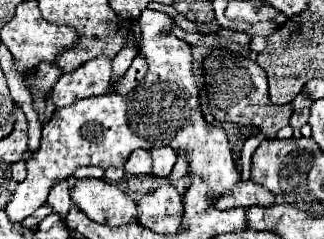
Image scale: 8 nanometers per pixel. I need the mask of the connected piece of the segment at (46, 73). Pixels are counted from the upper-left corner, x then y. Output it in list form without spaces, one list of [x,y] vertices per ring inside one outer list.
[[[42,64],[34,72],[28,88],[30,88],[32,96],[34,96],[34,108],[38,110],[38,114],[44,114],[44,108],[46,108],[46,92],[58,82],[60,76],[62,76],[62,70],[58,70],[56,64]]]

